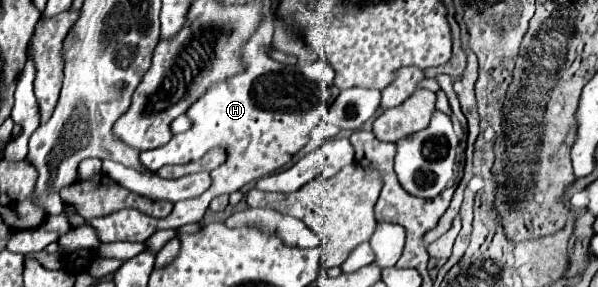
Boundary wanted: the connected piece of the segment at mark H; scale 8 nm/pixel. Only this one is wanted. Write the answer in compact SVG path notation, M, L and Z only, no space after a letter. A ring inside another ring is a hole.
M265 17L257 33L243 49L245 71L225 83L215 85L197 103L193 103L193 107L189 107L187 117L193 121L189 131L175 135L161 149L139 153L141 165L155 173L163 165L185 165L201 159L209 149L225 147L227 161L221 169L211 172L211 187L199 197L176 202L171 215L165 219L155 219L135 209L121 209L113 215L89 219L87 223L97 231L101 243L147 241L159 229L177 229L187 223L201 221L211 199L221 193L233 193L243 185L273 173L289 163L291 157L307 145L309 133L327 119L329 107L339 95L339 89L333 83L335 71L327 61L285 65L271 59L269 49L273 49L273 19Z

